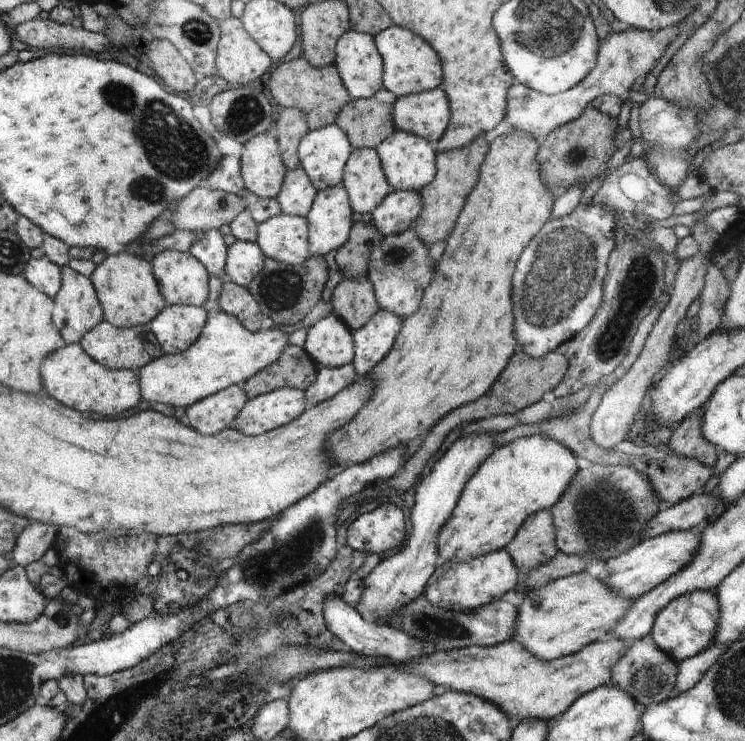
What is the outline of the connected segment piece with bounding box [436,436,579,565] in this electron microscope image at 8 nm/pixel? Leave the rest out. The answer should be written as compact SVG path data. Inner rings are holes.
M546 436L522 437L496 448L486 458L486 462L476 470L476 474L468 480L452 516L438 532L436 546L438 546L440 564L470 562L474 558L480 558L490 552L505 548L508 542L516 536L516 532L528 516L540 510L550 510L560 500L566 486L572 482L574 474L578 472L578 468L574 454L564 444L552 438L546 438Z

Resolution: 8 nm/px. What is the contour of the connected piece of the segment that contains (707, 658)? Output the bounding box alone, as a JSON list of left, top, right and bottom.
[670,644,727,698]

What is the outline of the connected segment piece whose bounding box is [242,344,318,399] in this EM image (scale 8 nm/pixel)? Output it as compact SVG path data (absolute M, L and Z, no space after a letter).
M288 344L280 358L243 382L242 387L248 399L284 387L305 391L315 380L318 367L299 344Z

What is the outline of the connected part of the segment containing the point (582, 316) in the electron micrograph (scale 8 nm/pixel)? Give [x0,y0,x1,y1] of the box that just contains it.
[512,204,623,358]

